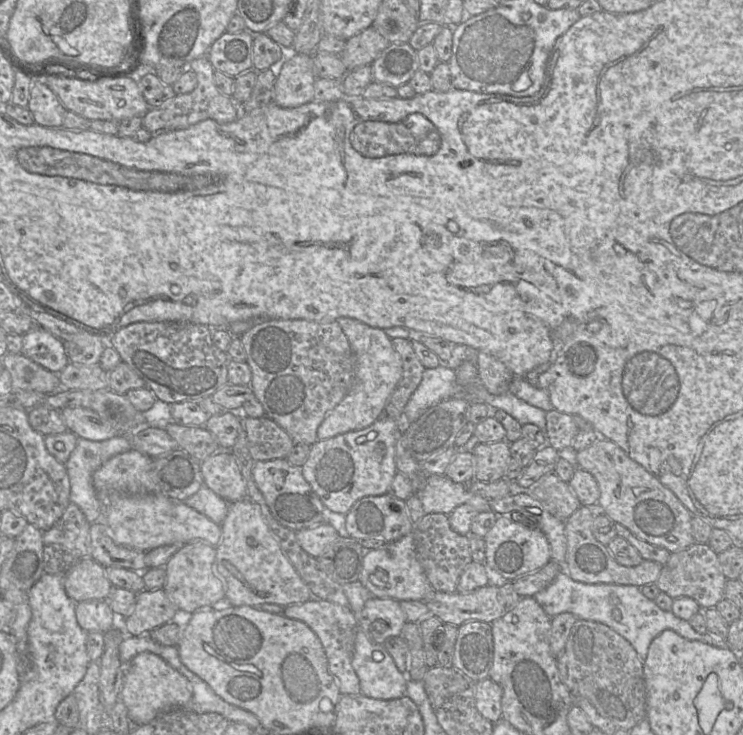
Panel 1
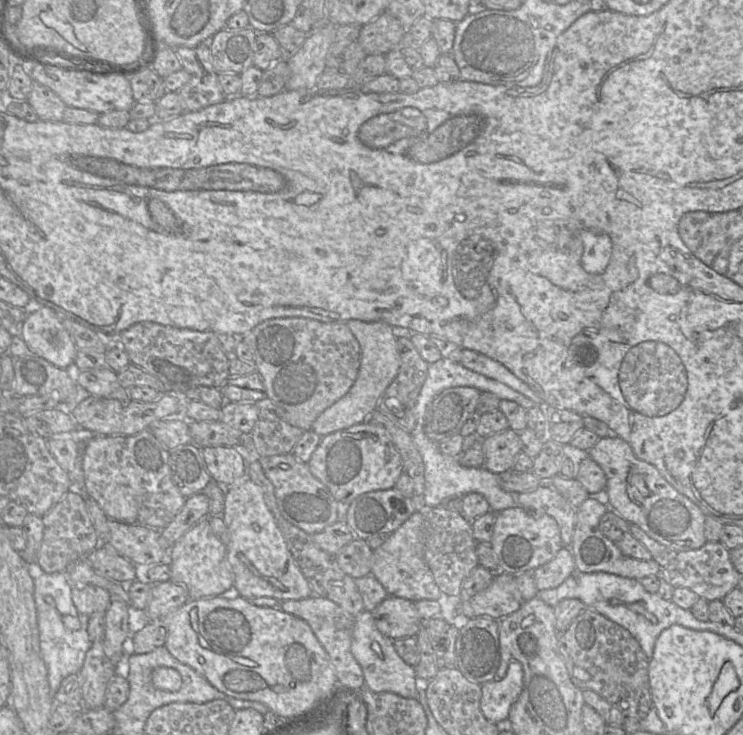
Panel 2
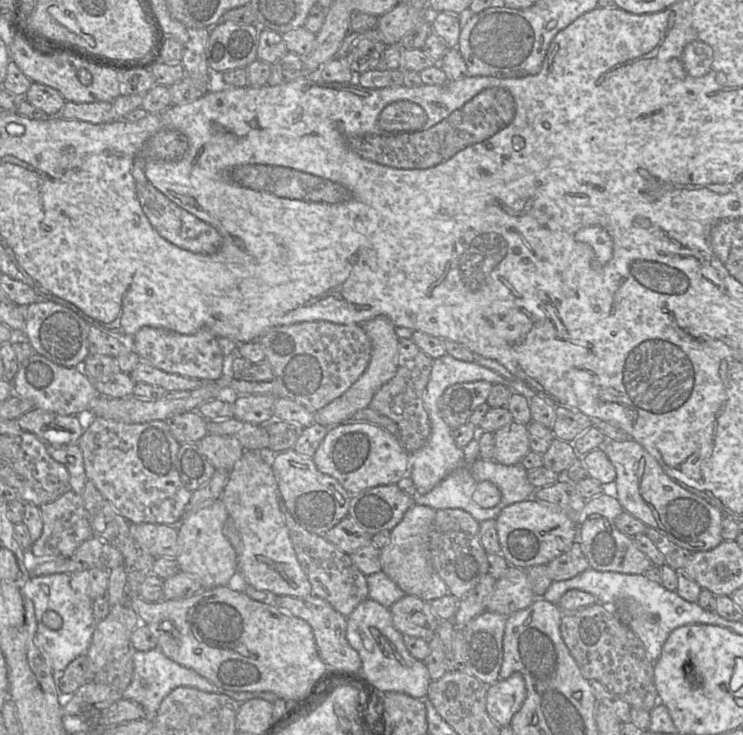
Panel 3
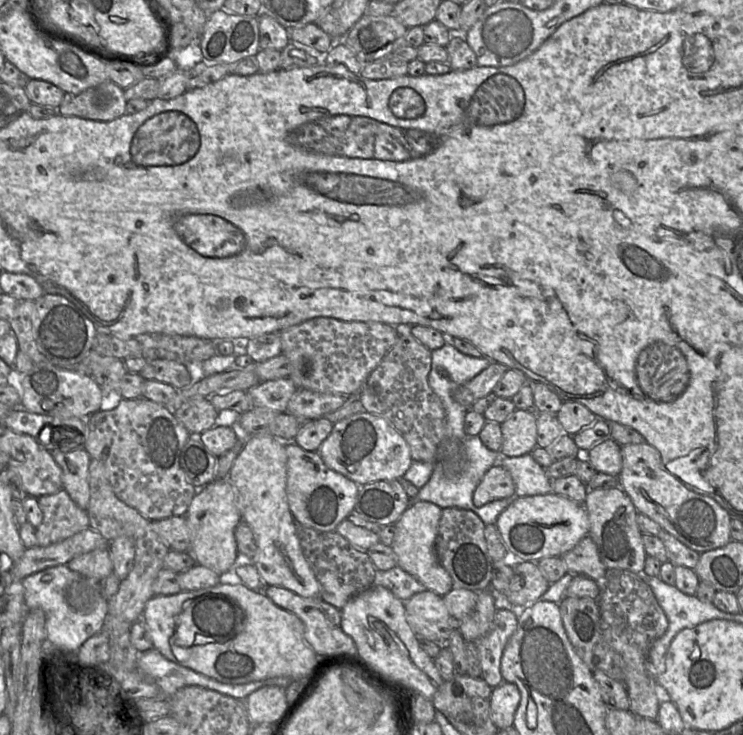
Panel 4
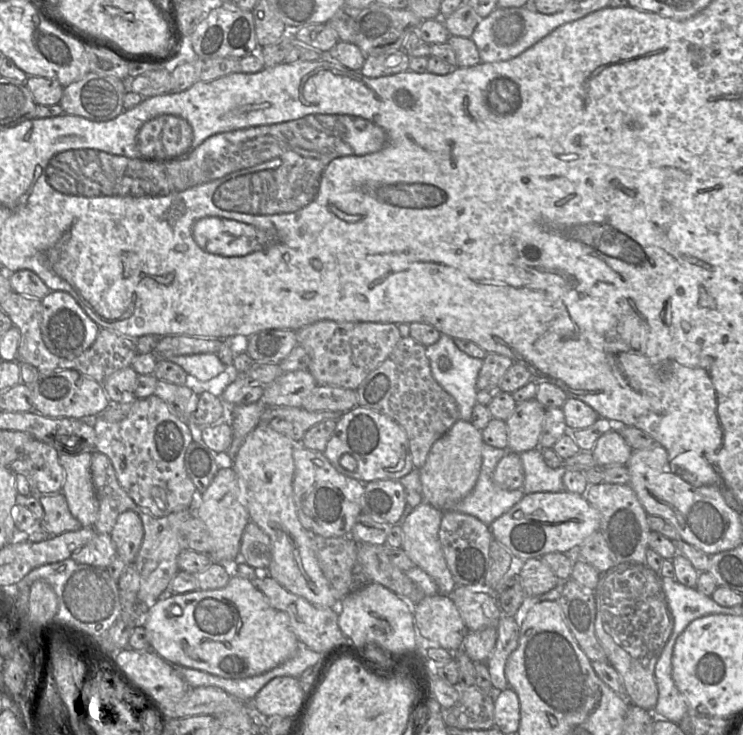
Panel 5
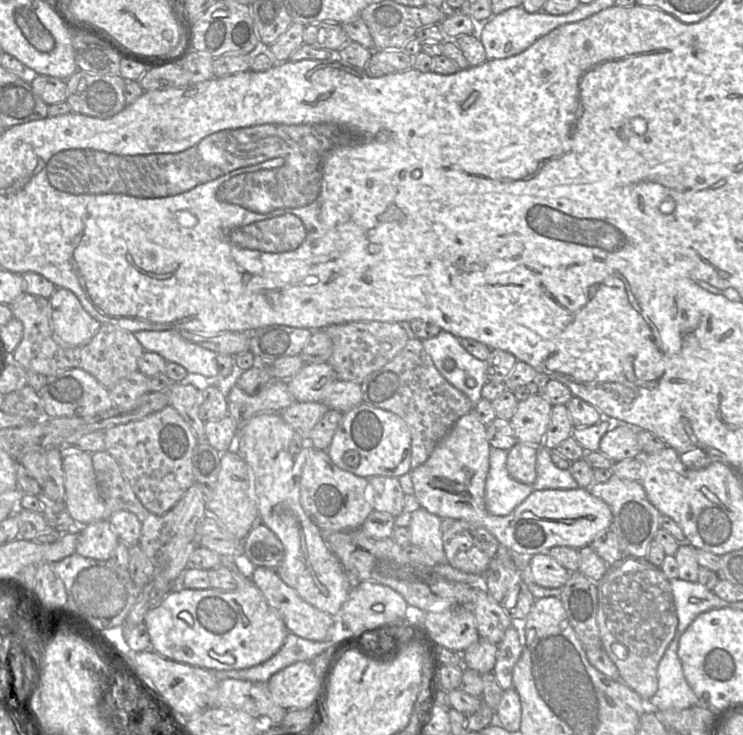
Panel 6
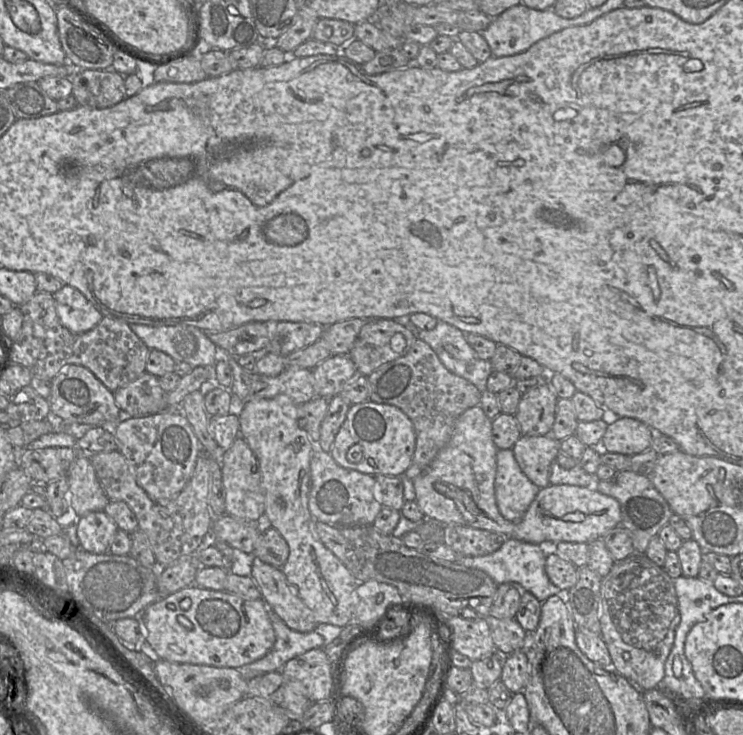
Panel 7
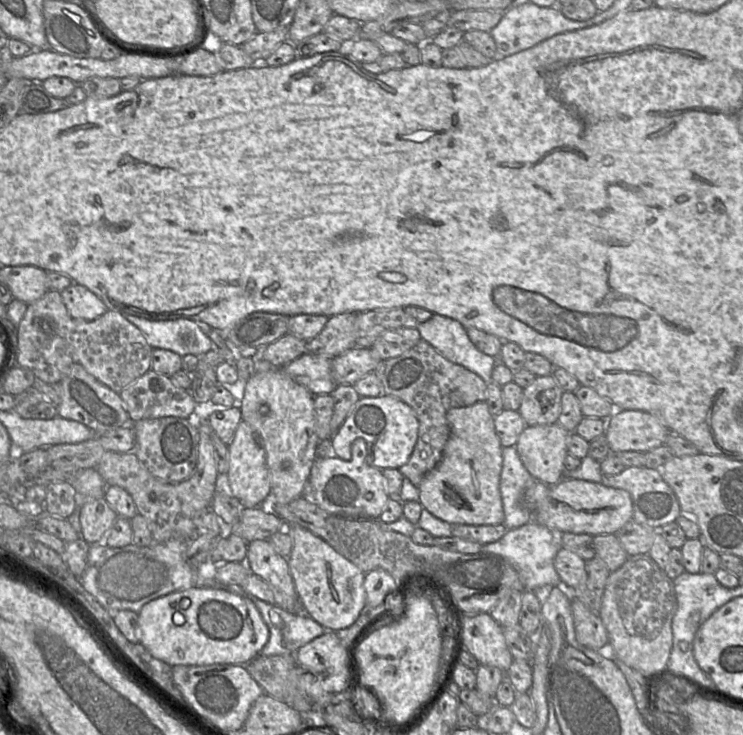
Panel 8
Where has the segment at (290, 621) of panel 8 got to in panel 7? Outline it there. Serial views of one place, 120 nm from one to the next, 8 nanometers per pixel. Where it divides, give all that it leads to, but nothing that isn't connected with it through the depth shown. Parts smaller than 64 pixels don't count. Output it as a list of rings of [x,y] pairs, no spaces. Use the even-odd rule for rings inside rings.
[[[272,610],[270,620],[275,632],[275,643],[265,656],[238,668],[246,679],[281,670],[289,660],[311,649],[323,648],[326,644],[322,635],[315,630],[299,632],[289,628]]]

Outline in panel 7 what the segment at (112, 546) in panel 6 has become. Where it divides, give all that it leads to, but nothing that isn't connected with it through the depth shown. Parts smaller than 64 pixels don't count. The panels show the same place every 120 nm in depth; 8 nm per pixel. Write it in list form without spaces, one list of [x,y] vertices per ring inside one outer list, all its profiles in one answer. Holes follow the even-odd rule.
[[[105,511],[90,512],[77,519],[77,537],[80,547],[93,554],[108,552],[119,528]]]

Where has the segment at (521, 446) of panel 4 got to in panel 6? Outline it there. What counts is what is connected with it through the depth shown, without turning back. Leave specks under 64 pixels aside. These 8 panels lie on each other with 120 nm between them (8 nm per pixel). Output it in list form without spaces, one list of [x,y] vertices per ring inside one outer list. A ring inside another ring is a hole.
[[[535,394],[518,406],[509,420],[518,442],[541,446],[548,430],[553,405],[541,394]]]

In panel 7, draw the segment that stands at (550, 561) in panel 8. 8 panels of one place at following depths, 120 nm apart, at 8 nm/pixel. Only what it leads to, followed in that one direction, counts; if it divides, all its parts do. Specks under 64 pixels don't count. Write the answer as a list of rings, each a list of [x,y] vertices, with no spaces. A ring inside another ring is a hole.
[[[506,538],[501,547],[491,554],[462,558],[454,563],[484,571],[498,585],[502,583],[515,584],[522,591],[533,594],[542,603],[550,596],[564,596],[564,592],[567,592],[554,585],[546,574],[545,562],[548,549],[547,546]]]

